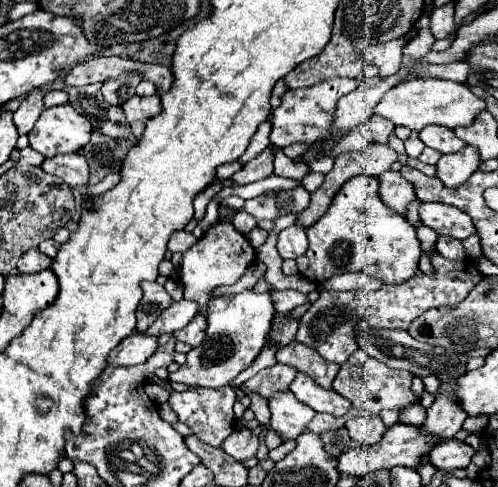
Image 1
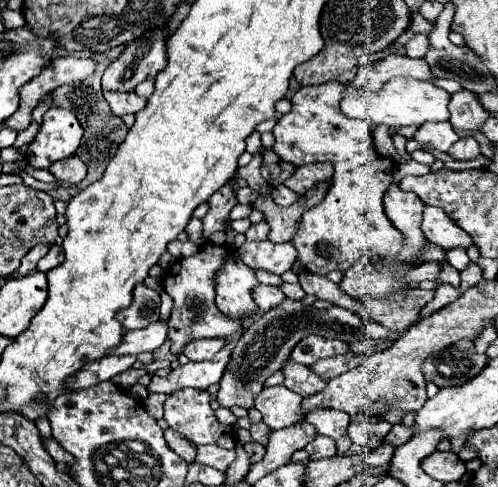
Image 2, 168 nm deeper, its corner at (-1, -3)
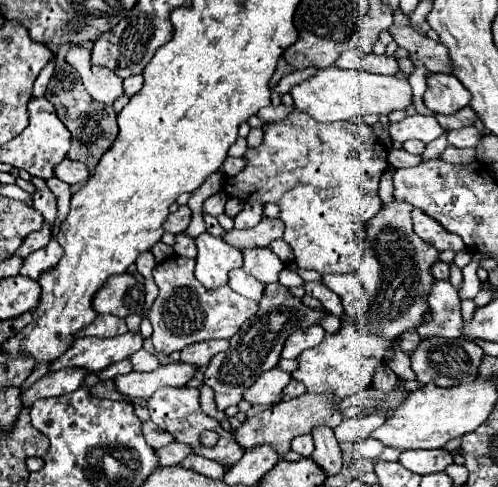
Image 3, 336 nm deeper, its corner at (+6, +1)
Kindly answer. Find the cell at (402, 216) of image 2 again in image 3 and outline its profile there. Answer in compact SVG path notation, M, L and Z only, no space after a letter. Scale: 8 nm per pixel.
M394 201L388 207L382 207L364 231L364 257L360 267L354 273L344 275L324 275L324 285L334 291L344 307L342 327L336 333L326 333L324 341L312 349L304 349L298 357L298 369L292 373L292 379L306 385L308 393L332 393L334 399L344 399L348 395L360 393L372 385L374 371L380 363L384 363L386 341L394 341L404 331L416 329L424 321L424 313L428 311L428 295L434 285L432 265L438 261L438 251L432 245L420 241L420 237L412 231L412 205Z

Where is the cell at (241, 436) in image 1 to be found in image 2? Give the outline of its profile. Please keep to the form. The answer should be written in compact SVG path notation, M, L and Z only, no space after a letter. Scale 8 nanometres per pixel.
M219 445L197 447L197 463L225 471L235 461L235 449L223 449Z

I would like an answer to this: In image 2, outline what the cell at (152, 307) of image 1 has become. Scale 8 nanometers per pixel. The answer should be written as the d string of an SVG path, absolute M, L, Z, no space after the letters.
M135 285L131 307L123 309L117 315L117 319L127 331L143 329L149 323L159 319L159 305L161 305L161 299L159 299L157 291L153 291L145 285Z

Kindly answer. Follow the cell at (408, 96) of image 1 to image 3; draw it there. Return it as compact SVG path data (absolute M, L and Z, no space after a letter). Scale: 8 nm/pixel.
M334 65L318 69L316 75L294 85L290 89L290 95L294 99L296 109L308 113L312 119L320 123L334 123L358 115L368 115L368 113L388 115L390 111L396 109L404 111L412 103L412 87L408 79L384 77L384 75L364 73L364 71L346 71Z

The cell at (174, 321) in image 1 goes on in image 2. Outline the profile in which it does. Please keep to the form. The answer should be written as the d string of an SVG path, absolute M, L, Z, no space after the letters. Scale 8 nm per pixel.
M155 321L147 329L135 329L135 331L125 331L125 337L121 345L111 349L115 355L139 355L143 351L155 351L167 341L169 333L169 321Z

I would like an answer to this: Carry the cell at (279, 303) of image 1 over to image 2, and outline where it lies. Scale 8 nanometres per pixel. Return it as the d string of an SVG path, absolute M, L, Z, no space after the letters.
M257 285L253 289L253 299L255 303L263 309L263 311L271 311L275 307L279 307L285 301L285 293L279 287L271 287L271 285Z

